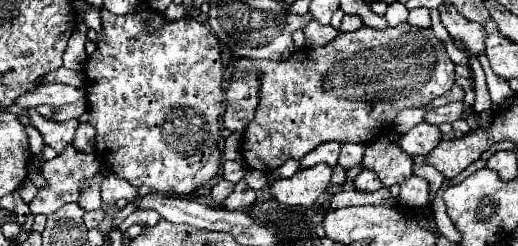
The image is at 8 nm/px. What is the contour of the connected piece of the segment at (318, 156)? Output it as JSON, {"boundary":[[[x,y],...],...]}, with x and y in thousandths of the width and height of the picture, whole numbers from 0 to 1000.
{"boundary":[[[635,577],[635,585],[616,585],[604,618],[589,626],[581,642],[581,683],[600,683],[608,667],[635,667],[639,683],[651,667],[651,642],[654,642],[654,610],[658,610],[658,585],[651,577]]]}

